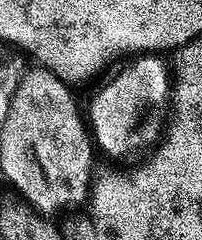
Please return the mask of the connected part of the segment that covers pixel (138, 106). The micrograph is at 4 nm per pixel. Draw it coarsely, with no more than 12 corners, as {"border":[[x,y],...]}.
{"border":[[158,55],[135,56],[95,91],[88,125],[101,152],[124,156],[142,109],[167,100]]}

